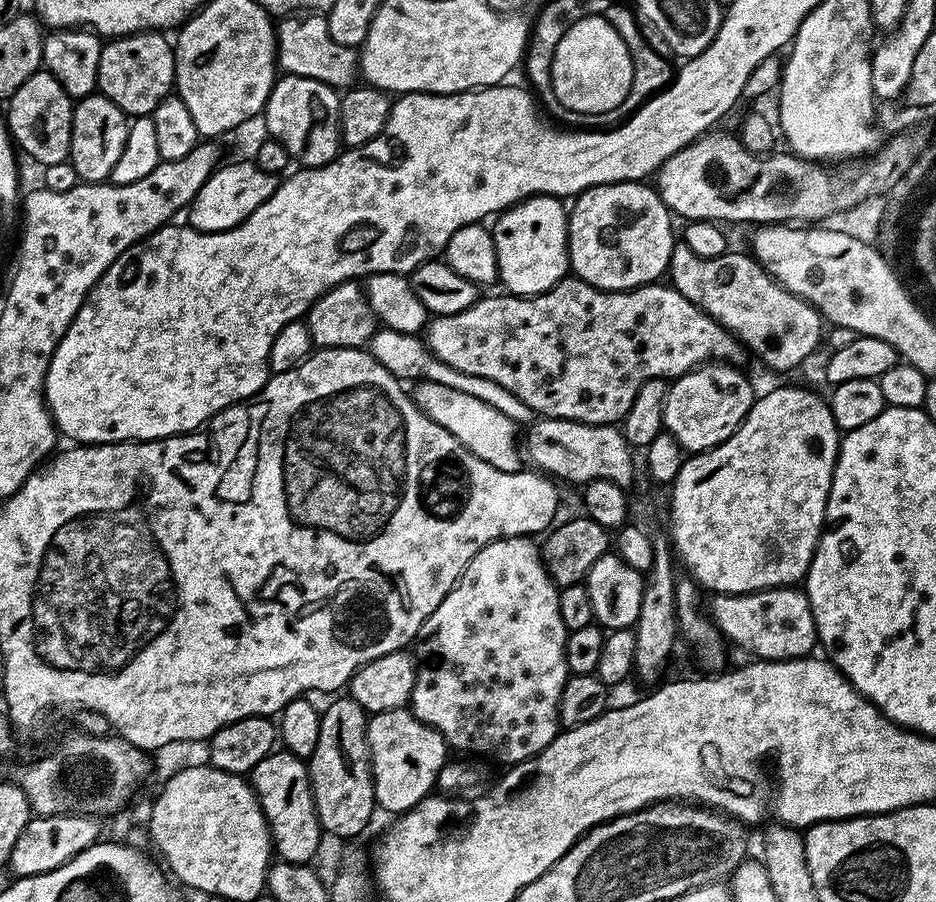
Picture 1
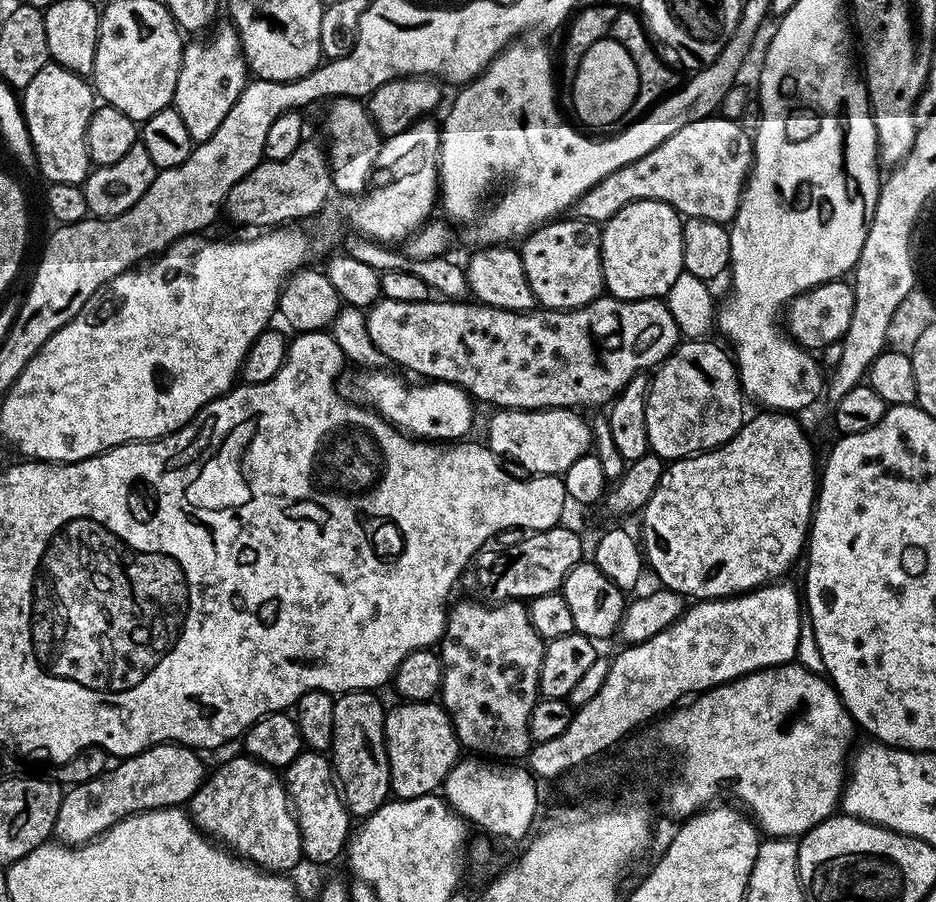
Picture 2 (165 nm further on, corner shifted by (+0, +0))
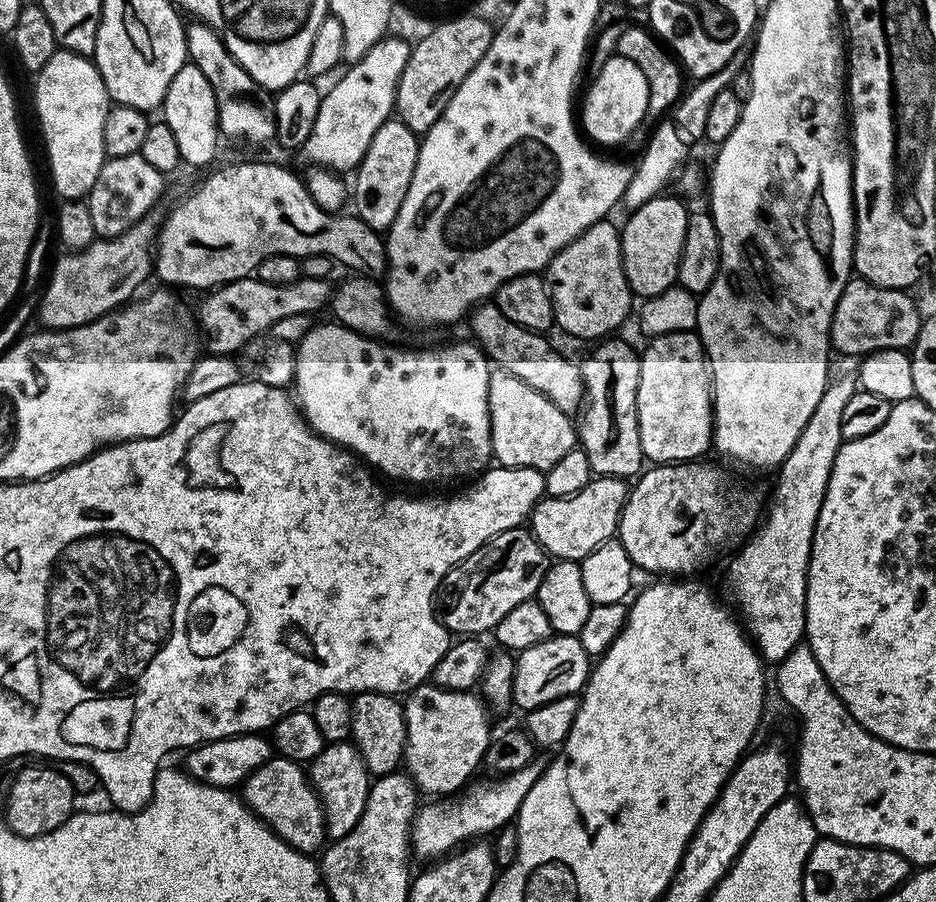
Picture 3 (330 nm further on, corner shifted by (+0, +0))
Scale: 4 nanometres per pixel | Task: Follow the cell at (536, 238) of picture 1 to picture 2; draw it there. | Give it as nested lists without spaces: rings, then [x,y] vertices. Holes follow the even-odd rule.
[[[553,218],[540,227],[529,232],[523,237],[518,251],[522,258],[522,266],[526,270],[526,282],[530,282],[530,290],[534,290],[536,303],[541,308],[581,308],[590,302],[601,299],[605,291],[604,271],[602,270],[602,258],[600,257],[600,228],[591,224],[589,220],[577,220],[575,218]]]

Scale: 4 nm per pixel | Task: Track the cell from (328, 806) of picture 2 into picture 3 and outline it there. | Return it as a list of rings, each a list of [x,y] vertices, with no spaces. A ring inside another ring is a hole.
[[[339,740],[336,744],[325,743],[322,754],[311,760],[306,771],[324,811],[324,831],[327,839],[333,841],[346,838],[346,834],[350,834],[350,830],[358,826],[362,810],[366,810],[370,773],[362,754],[348,740]]]

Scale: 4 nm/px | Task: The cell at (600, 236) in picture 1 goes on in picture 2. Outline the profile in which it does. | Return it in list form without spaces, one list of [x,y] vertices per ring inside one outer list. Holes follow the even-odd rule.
[[[639,200],[638,202],[630,202],[626,206],[622,206],[622,210],[618,210],[618,214],[614,214],[614,218],[605,220],[600,228],[600,257],[602,258],[602,270],[604,271],[604,286],[609,297],[618,300],[655,300],[664,298],[675,279],[678,278],[680,272],[684,271],[684,259],[682,258],[682,230],[684,229],[682,217],[679,212],[674,211],[666,202],[658,202],[657,200]]]

